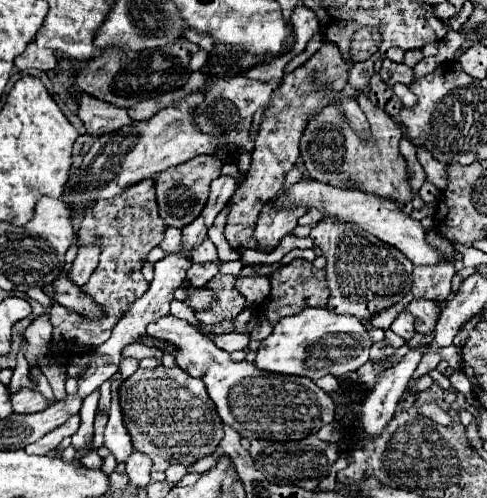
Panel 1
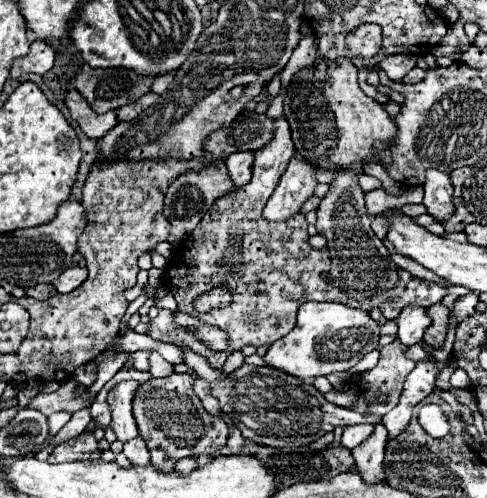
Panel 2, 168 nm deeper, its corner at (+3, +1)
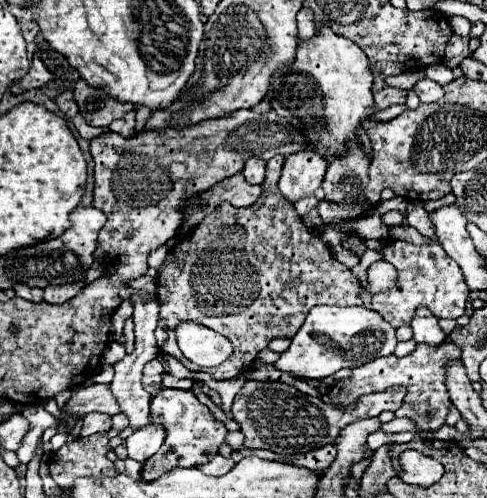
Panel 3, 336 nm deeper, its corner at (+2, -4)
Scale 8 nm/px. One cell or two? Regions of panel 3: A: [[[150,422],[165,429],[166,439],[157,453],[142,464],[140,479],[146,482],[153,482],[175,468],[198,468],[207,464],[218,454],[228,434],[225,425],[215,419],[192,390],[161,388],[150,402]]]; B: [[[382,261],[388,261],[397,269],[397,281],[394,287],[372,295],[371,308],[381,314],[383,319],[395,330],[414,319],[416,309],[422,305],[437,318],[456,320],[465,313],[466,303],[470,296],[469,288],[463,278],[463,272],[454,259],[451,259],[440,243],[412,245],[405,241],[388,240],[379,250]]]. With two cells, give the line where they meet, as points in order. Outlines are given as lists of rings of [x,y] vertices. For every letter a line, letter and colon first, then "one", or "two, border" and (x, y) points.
A: one
B: one

